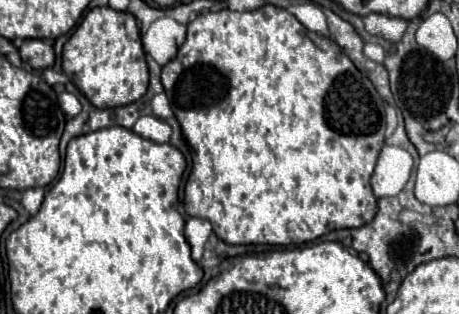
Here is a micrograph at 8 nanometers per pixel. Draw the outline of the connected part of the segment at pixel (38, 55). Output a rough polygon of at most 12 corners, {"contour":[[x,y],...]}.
{"contour":[[23,40],[21,60],[31,68],[51,68],[53,48],[45,40]]}

